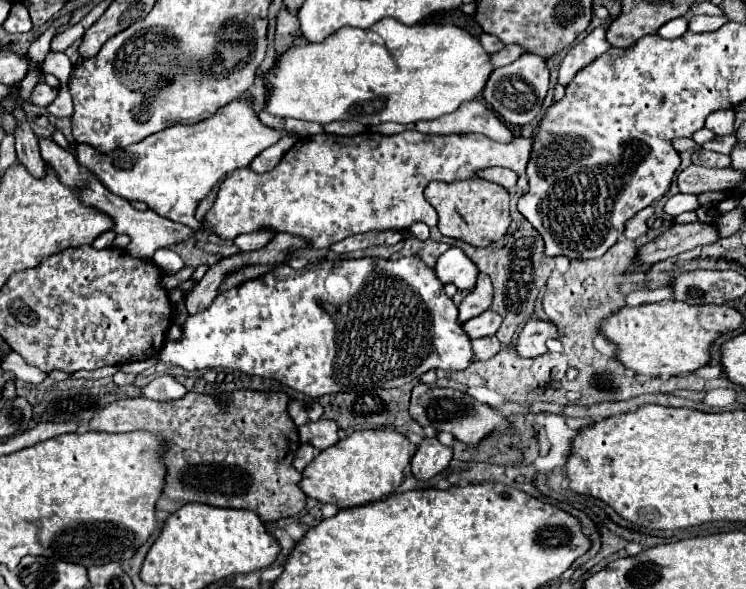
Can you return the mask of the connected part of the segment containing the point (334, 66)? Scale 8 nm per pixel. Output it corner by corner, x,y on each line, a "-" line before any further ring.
382,19
368,29
344,27
322,43
302,43
280,57
270,71
264,73
272,87
268,111
280,117
294,117
316,123
358,121
362,125
378,123
416,123
438,119
456,111
462,103
482,95
488,75
494,71
490,55
480,41
466,29
456,25
402,25
394,19

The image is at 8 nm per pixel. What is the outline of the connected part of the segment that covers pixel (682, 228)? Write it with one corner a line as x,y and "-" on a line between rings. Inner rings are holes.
704,223
672,225
652,243
638,249
638,261
654,265
668,257
680,255
692,247
716,243
716,239
720,239
720,231
716,225
704,225

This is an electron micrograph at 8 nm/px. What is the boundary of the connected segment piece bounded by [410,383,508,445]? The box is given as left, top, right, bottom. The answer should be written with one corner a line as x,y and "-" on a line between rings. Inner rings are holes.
418,383
412,389
412,401
410,401
410,417
418,421
422,427
434,427
436,431
452,433
458,441
476,445
480,439
484,439
490,431
506,431
508,423
506,419
494,411
488,405
482,405
468,397
462,391
456,389
442,389
442,387
430,387
424,383

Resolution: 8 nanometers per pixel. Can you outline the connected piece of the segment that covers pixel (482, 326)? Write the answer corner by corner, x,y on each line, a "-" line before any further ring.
488,309
484,313
480,313
478,317
472,317
470,321
464,323
464,331
472,337
472,339
478,339
478,337
488,337
488,335
494,335
502,325
502,319
500,315
496,315
496,311

